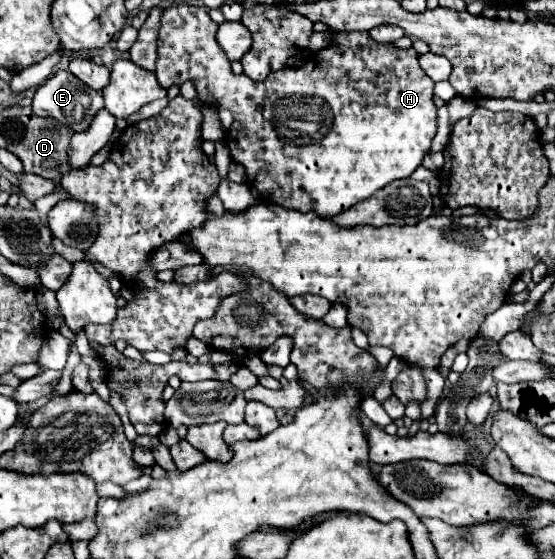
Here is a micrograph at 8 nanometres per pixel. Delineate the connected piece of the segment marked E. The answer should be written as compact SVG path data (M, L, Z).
M59 70L53 76L49 76L35 92L33 96L33 114L41 116L41 118L57 118L59 122L65 122L71 130L81 132L89 126L93 114L97 114L97 110L101 110L103 106L103 96L101 92L85 86L83 82L77 82L77 78L67 72L67 70Z

